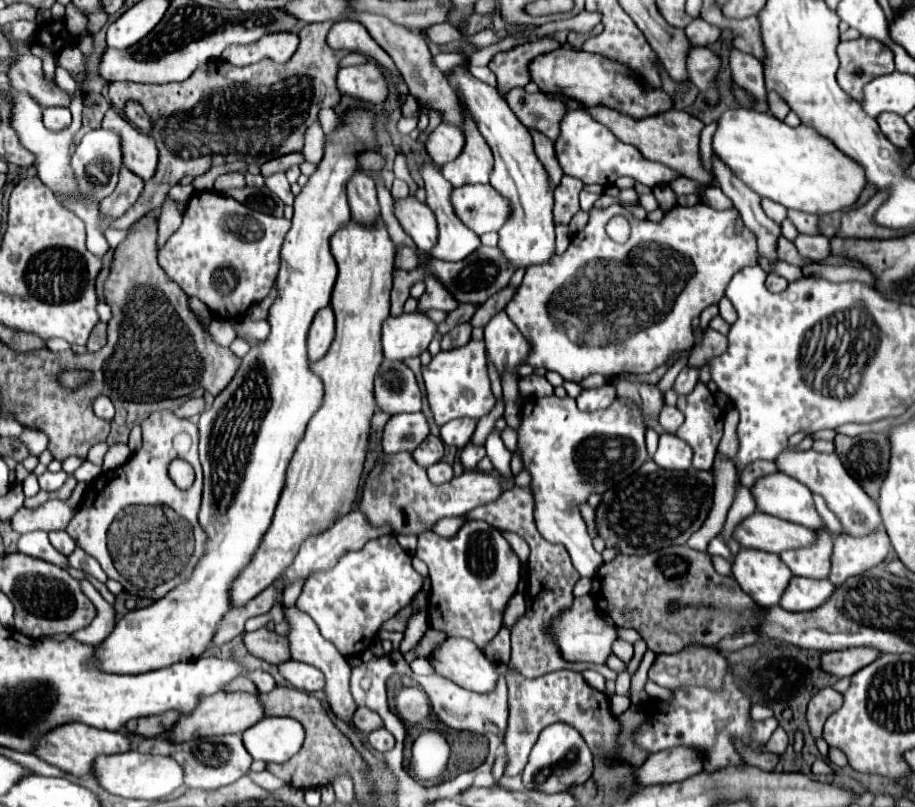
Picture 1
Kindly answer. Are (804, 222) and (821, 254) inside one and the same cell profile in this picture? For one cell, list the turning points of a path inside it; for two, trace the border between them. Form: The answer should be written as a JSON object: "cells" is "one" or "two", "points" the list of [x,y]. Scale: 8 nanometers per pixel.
{"cells":"two","points":[[800,233],[807,233],[810,235],[819,234]]}

